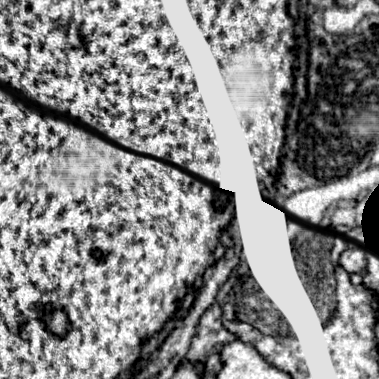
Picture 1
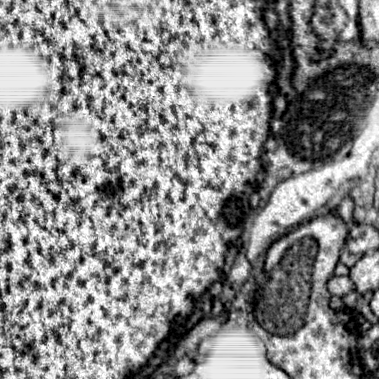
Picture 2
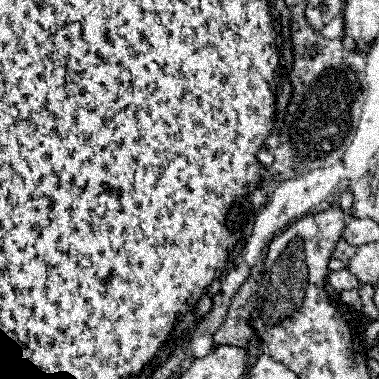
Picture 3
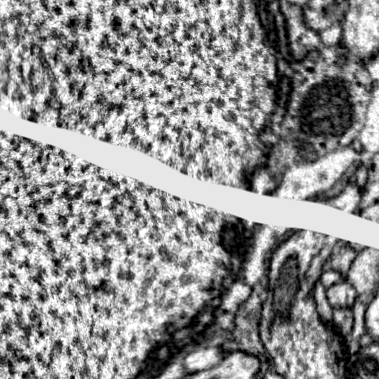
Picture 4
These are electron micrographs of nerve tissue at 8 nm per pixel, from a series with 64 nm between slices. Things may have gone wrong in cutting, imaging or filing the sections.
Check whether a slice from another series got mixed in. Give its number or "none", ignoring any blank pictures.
none

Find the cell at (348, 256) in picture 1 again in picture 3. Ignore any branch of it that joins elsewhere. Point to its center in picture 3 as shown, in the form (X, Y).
(343, 280)

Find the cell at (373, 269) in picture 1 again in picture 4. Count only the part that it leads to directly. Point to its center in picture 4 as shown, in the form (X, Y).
(368, 268)

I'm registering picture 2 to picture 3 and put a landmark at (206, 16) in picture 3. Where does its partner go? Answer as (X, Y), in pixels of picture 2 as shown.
(192, 18)

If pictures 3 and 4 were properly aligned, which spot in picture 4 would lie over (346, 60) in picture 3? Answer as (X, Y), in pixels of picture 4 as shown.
(351, 62)

